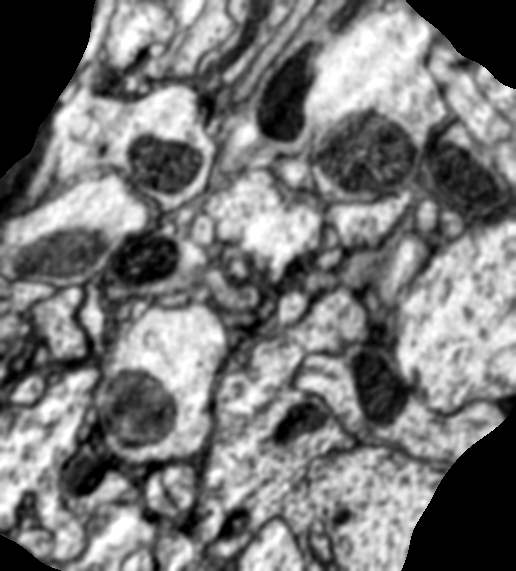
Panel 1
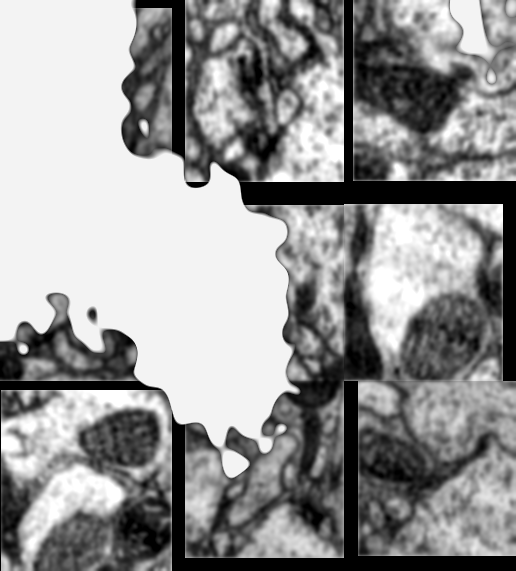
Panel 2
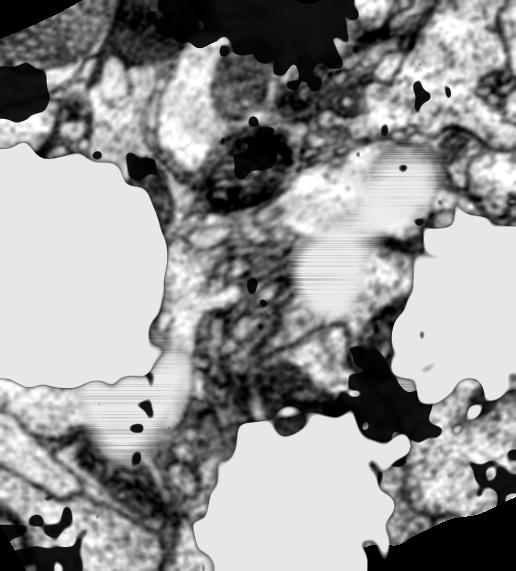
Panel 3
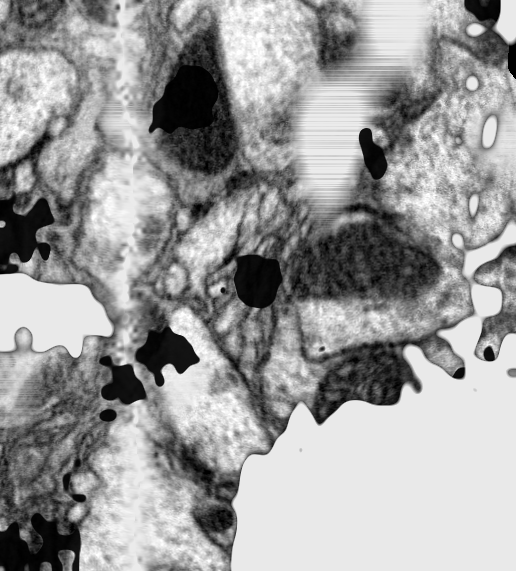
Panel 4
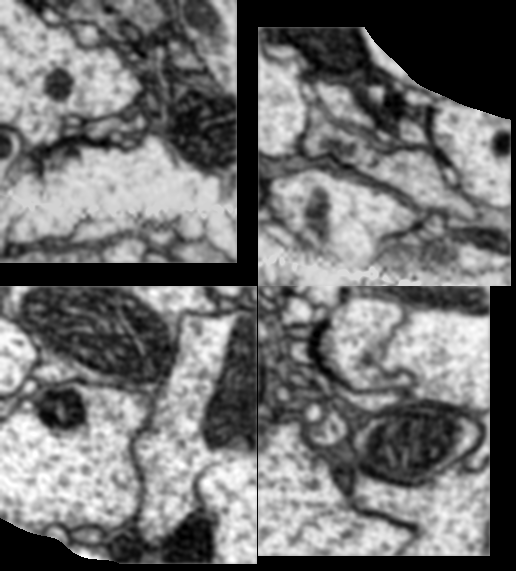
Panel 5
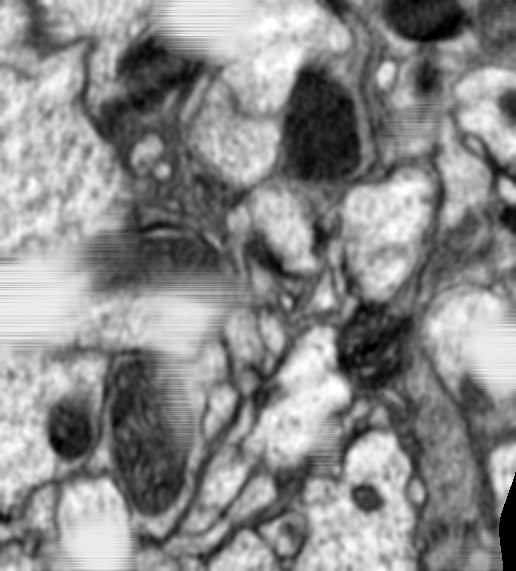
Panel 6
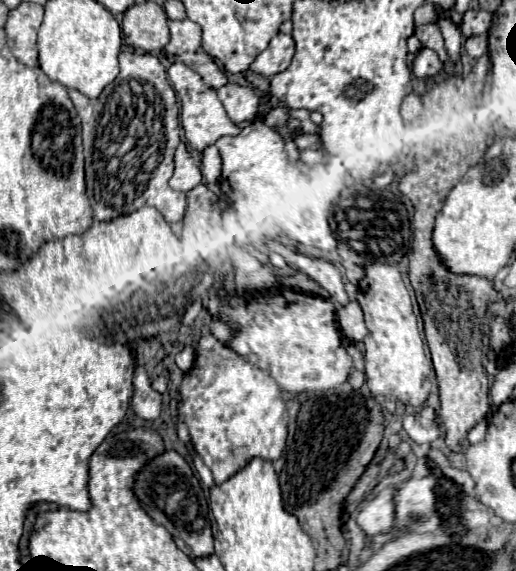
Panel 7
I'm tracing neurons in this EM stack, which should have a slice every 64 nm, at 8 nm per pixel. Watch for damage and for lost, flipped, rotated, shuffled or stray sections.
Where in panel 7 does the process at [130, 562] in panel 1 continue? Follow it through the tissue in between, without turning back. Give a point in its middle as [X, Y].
[185, 36]

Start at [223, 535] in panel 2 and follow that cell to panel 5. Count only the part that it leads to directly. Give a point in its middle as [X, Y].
[409, 132]

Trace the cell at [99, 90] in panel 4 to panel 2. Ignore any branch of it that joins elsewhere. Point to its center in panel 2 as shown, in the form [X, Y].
[264, 484]

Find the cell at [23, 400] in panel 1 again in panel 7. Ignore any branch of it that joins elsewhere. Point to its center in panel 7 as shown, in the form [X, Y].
[409, 108]

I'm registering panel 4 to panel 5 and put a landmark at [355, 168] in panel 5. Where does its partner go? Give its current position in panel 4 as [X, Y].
[74, 227]

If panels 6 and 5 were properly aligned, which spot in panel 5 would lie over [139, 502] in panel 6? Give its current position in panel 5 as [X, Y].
[32, 319]

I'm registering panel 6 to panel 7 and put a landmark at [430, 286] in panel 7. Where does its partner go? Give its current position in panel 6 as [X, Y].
[430, 282]

